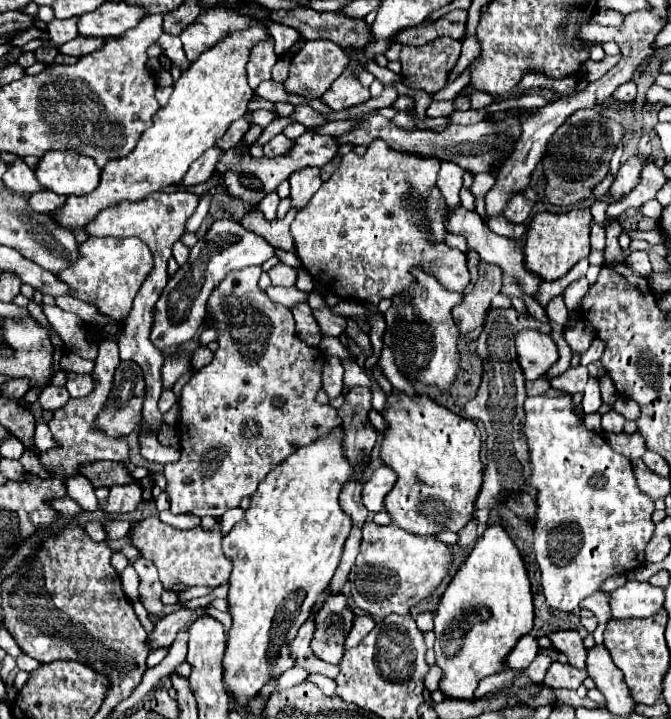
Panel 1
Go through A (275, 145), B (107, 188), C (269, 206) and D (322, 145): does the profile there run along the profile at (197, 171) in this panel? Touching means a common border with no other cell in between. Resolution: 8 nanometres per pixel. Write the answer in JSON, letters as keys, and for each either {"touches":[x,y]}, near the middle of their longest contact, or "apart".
{"A":"apart","B":{"touches":[193,162]},"C":"apart","D":{"touches":[217,162]}}

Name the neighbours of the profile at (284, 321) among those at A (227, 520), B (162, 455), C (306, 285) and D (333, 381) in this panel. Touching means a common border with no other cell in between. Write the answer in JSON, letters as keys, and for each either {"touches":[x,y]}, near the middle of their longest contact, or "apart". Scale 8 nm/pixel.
{"A":{"touches":[227,510]},"B":{"touches":[177,460]},"C":"apart","D":{"touches":[321,372]}}

